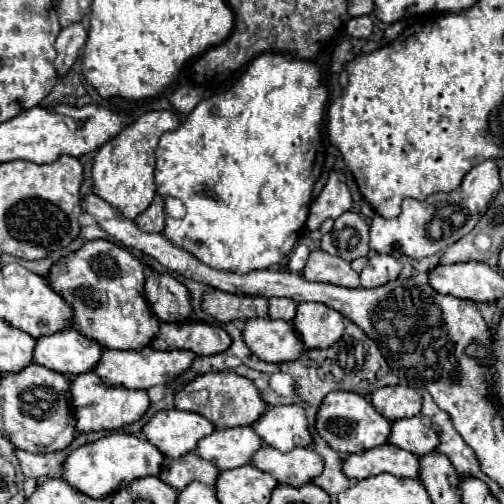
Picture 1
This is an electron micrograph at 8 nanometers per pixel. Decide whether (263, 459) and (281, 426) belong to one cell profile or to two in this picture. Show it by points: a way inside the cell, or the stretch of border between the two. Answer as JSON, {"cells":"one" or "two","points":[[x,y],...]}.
{"cells":"two","points":[[263,445],[269,445],[283,452],[309,446]]}

